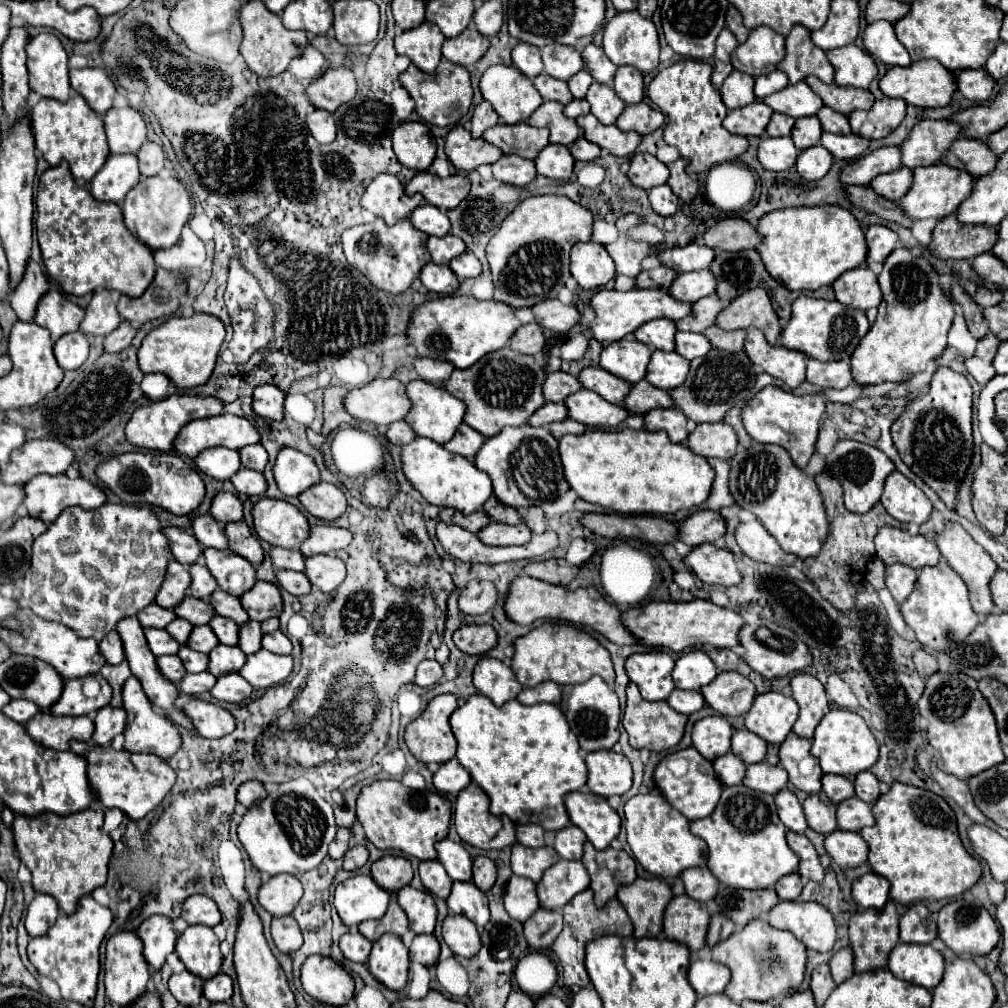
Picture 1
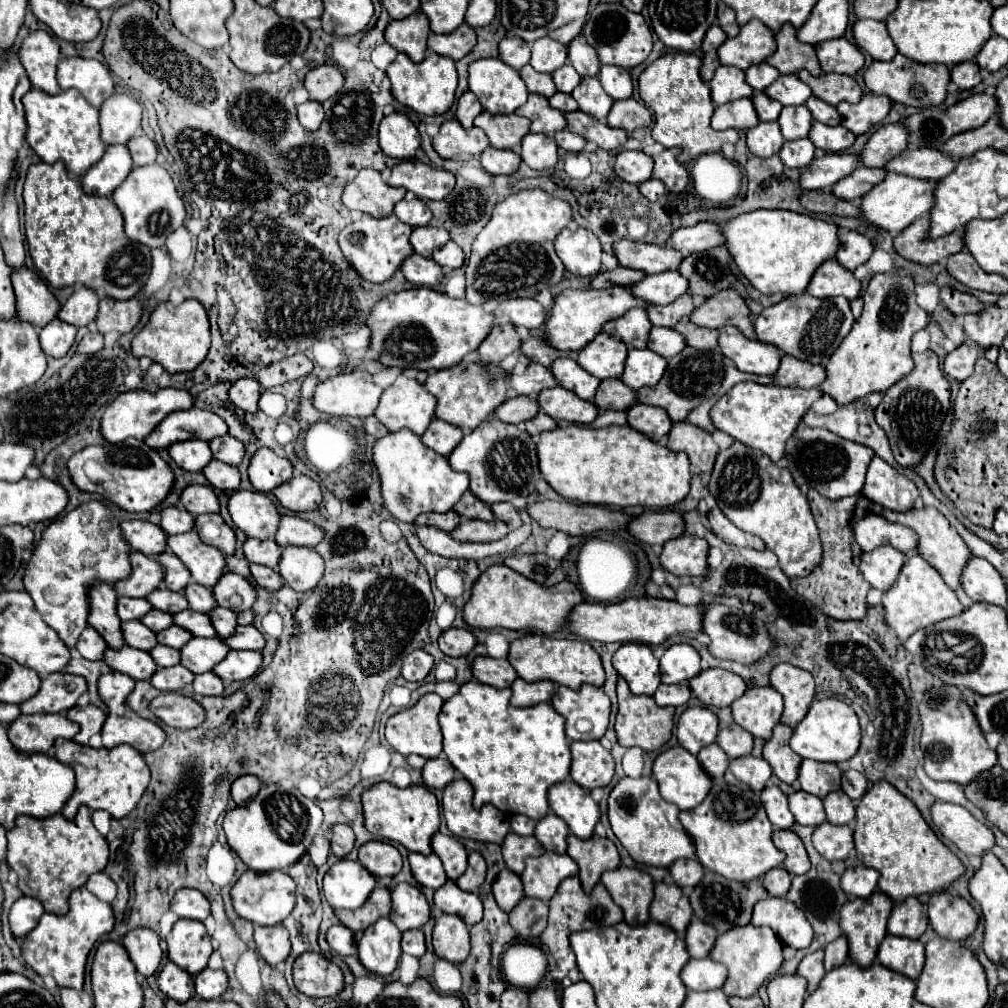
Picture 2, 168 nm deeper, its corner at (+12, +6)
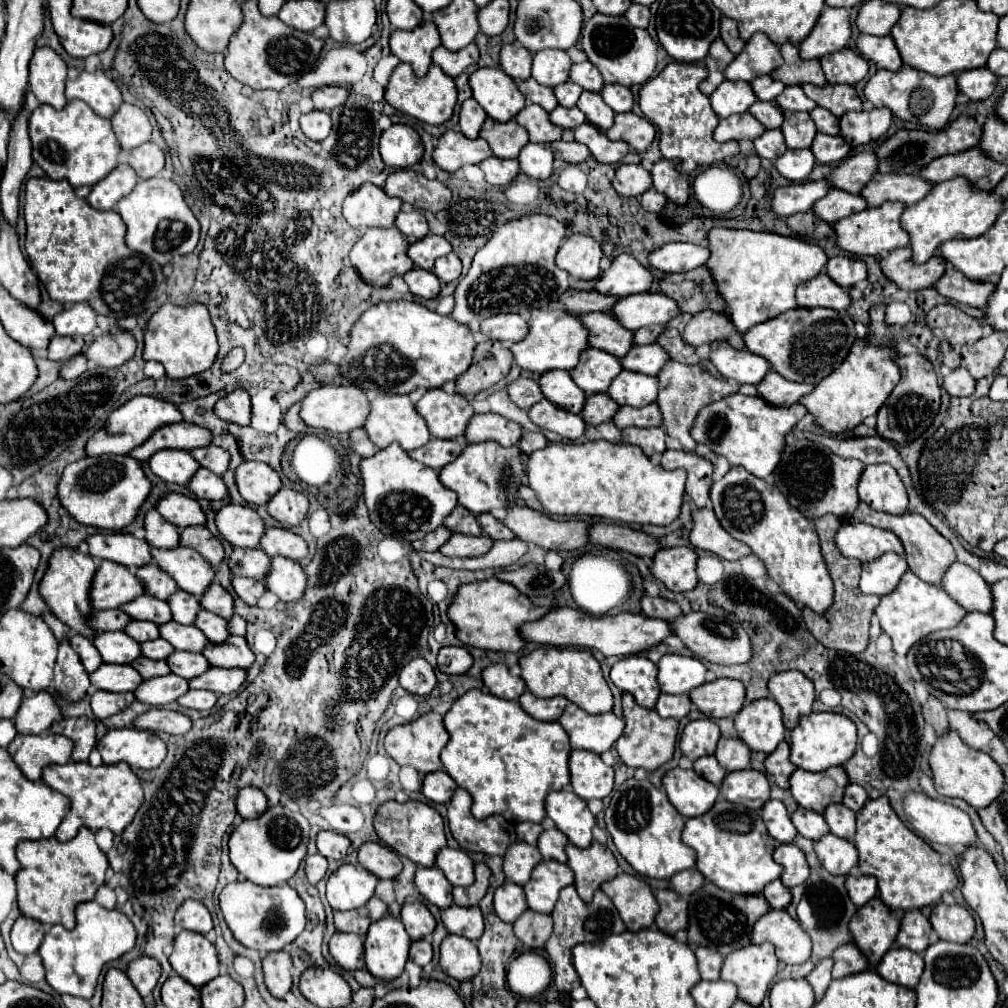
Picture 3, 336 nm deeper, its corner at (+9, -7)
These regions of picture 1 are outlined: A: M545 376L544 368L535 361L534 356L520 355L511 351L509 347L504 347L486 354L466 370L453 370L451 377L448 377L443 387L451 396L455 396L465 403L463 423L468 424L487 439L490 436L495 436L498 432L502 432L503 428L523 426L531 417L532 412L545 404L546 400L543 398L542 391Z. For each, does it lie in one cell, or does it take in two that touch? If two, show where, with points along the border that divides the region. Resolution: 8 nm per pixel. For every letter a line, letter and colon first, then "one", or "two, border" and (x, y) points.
A: one

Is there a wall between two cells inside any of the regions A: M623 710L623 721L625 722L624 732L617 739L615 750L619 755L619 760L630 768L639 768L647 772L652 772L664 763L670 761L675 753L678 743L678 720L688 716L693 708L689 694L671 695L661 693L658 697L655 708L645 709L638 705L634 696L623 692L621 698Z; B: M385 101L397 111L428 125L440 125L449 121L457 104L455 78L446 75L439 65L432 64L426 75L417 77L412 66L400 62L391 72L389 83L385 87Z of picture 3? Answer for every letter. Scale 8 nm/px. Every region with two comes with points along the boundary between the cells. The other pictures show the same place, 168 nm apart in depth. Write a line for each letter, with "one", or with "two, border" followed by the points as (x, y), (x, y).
A: two, border (655, 708), (662, 717), (673, 717), (677, 720)
B: one

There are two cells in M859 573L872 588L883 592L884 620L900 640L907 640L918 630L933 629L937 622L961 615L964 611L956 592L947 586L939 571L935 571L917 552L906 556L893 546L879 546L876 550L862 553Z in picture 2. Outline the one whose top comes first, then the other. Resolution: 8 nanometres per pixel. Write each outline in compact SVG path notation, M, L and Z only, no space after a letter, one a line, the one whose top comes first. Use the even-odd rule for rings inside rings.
M879 546L876 550L862 553L859 573L863 575L872 588L885 593L895 584L906 557L893 546Z
M917 552L906 557L895 584L883 593L882 604L885 610L884 620L900 640L907 640L918 630L933 629L937 622L961 615L964 611L956 592L947 586L939 571L935 571Z

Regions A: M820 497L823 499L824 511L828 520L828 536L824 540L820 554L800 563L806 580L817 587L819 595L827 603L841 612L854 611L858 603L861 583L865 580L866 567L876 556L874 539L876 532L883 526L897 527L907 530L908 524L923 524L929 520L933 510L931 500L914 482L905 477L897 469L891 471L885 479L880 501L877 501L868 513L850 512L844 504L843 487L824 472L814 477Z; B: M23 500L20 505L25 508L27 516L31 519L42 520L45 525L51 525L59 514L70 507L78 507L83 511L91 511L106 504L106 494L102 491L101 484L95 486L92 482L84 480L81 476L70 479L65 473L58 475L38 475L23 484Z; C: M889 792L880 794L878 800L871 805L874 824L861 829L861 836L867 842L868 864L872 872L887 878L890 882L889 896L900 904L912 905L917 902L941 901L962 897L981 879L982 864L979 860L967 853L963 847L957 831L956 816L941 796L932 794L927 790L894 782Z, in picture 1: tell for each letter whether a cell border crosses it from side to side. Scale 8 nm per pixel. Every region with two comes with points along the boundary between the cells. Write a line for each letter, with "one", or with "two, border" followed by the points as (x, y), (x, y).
A: two, border (880, 501), (882, 506), (891, 515), (907, 524)
B: one
C: one

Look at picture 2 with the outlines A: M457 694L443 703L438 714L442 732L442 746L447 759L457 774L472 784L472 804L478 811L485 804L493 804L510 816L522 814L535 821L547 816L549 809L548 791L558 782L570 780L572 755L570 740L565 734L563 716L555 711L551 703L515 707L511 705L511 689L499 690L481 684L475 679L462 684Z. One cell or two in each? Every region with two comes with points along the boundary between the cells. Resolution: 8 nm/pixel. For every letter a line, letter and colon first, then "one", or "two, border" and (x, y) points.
A: one

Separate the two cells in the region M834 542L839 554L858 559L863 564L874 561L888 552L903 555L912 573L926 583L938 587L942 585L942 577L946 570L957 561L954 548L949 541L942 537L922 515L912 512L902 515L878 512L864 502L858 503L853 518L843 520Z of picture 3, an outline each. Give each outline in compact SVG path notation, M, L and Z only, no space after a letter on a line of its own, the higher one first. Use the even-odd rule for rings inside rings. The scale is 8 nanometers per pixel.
M859 502L853 518L867 525L880 527L880 529L895 533L903 545L903 557L906 558L909 570L926 583L941 587L944 573L952 563L957 561L954 548L949 541L942 537L922 515L912 512L902 515L878 512L874 511L868 503Z
M843 520L834 542L839 554L858 559L863 564L878 559L888 552L903 555L903 545L895 533L857 521Z

